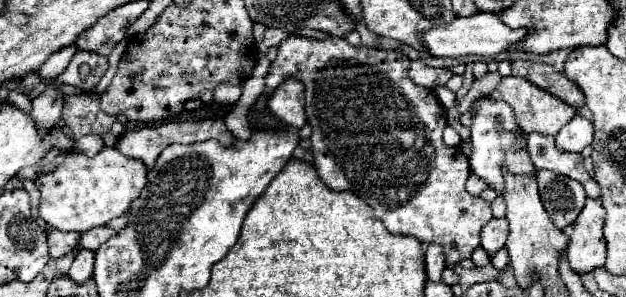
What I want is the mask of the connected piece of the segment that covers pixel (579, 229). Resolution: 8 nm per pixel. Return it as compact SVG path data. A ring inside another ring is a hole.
M586 199L584 209L578 219L564 229L570 243L566 249L566 257L570 267L578 275L588 275L596 269L602 269L606 263L606 247L604 247L604 207L600 199Z

